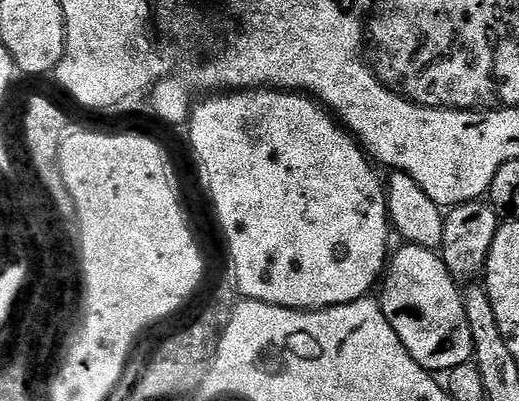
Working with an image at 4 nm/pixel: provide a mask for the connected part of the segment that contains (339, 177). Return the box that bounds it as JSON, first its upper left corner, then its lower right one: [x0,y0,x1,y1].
[186,88,390,310]

